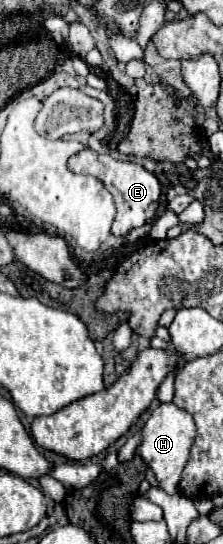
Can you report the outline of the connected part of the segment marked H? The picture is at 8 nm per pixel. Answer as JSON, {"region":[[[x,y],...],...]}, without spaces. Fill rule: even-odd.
{"region":[[[161,403],[143,425],[143,443],[139,445],[139,455],[153,469],[159,487],[169,495],[179,491],[179,479],[191,455],[191,443],[195,439],[195,431],[197,427],[191,413],[175,407],[175,403]]]}

